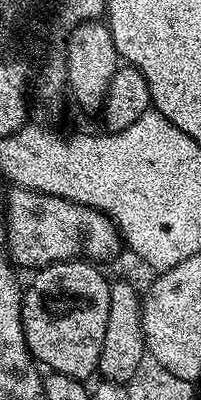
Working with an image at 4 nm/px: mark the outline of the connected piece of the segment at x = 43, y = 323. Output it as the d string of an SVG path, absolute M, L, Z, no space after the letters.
M87 260L55 262L42 266L31 275L32 283L26 286L20 303L20 319L24 339L33 359L53 374L67 378L88 380L97 373L102 356L102 339L106 336L106 316L110 312L110 282L104 279L99 265Z

